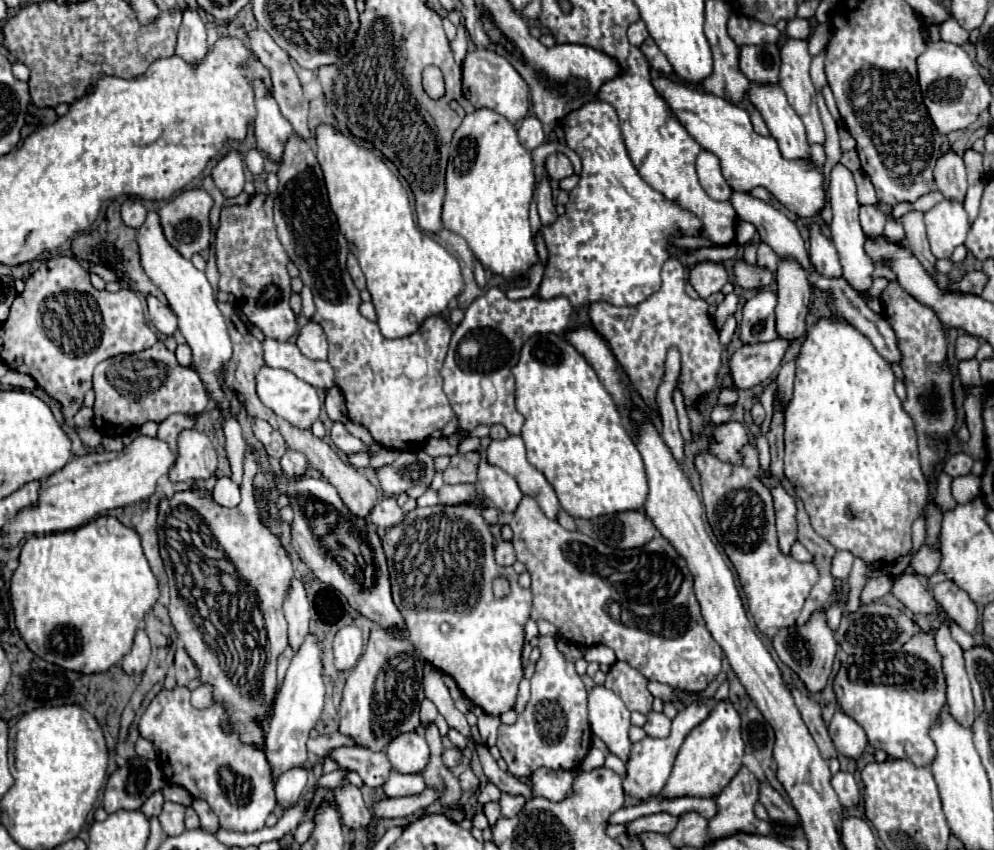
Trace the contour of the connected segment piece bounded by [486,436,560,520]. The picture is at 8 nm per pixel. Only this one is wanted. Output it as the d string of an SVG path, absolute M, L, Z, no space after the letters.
M508 436L506 440L492 440L486 448L486 460L492 466L508 472L526 496L536 498L542 512L548 518L556 518L560 502L554 488L548 484L544 474L526 460L526 448L520 436Z

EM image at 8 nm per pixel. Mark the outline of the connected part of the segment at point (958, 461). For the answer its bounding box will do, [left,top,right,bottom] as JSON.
[944,452,974,478]

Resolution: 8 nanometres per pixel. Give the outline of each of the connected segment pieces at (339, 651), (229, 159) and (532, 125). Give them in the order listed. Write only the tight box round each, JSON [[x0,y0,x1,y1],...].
[[334,626,364,670],[212,150,246,198],[518,116,544,150]]

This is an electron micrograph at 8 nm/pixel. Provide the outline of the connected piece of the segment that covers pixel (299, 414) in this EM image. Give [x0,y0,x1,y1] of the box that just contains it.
[256,366,322,430]

